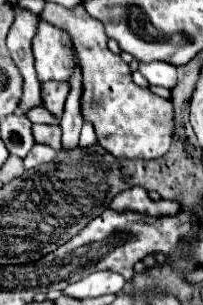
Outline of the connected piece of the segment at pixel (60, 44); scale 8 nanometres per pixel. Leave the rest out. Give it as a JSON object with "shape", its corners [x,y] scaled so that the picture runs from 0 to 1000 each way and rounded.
{"shape":[[[192,66],[163,125],[163,177],[182,249],[202,269],[350,256],[369,230],[369,184],[350,118],[320,98]]]}

